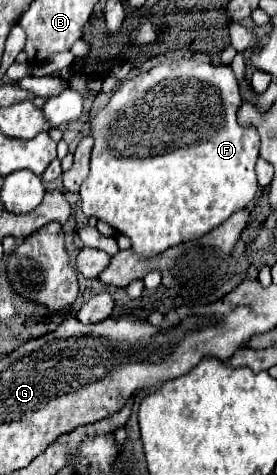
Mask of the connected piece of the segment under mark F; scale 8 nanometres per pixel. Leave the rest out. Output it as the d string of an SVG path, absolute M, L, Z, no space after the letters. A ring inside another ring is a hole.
M180 59L180 61L170 61L156 65L154 69L124 81L120 89L112 95L110 103L92 119L92 137L94 137L94 149L92 149L92 161L90 161L90 175L80 187L80 201L82 201L82 211L86 217L98 217L100 221L106 221L110 227L114 227L118 233L130 237L132 241L132 253L138 255L140 259L150 259L160 253L164 253L168 247L180 245L184 241L200 239L208 231L216 229L220 223L224 223L230 215L236 211L248 207L258 191L260 185L256 181L256 161L258 161L258 147L260 139L254 129L244 129L236 121L236 109L240 105L240 91L236 77L228 65L212 65L212 63L202 63L196 59Z

